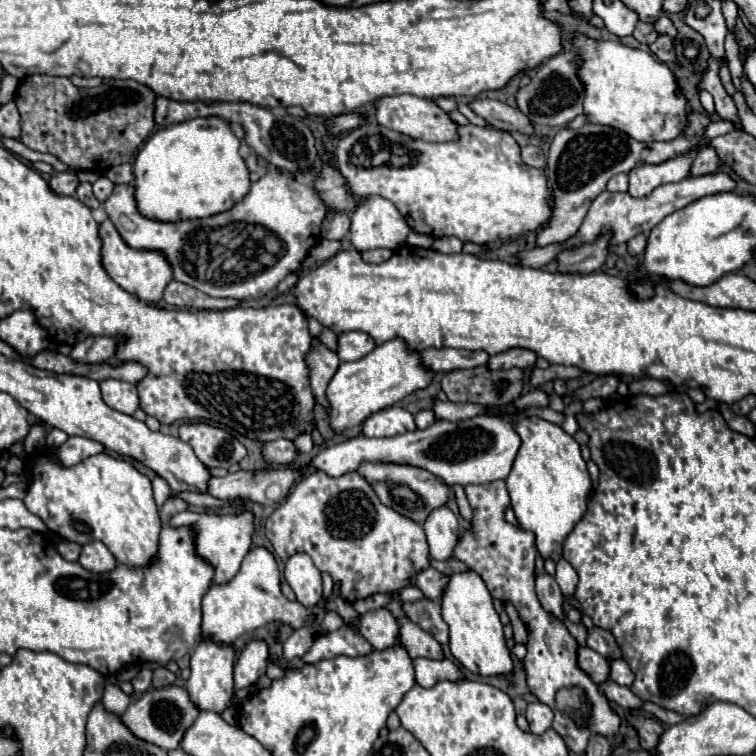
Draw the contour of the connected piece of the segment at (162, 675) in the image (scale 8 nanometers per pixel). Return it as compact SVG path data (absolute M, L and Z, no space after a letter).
M156 668L154 670L154 676L152 676L152 686L154 688L164 688L168 684L172 684L176 680L174 672L170 672L168 668Z

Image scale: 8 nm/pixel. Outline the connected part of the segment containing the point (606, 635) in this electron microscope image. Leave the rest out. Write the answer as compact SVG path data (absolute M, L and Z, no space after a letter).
M590 628L588 636L586 636L586 644L600 652L604 658L612 658L612 656L620 656L620 650L616 648L616 640L612 640L612 634L608 630L602 628Z

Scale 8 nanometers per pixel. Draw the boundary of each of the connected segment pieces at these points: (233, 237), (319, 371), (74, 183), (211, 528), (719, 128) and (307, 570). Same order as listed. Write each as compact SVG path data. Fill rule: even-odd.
M268 168L268 172L258 180L252 182L250 192L236 202L230 210L212 214L206 218L196 220L178 220L178 222L160 222L146 218L136 208L134 186L132 184L118 184L110 198L102 204L108 218L114 222L116 230L120 232L122 240L134 250L156 250L160 252L172 268L174 280L184 282L188 286L198 288L200 292L216 298L236 298L236 300L256 300L272 290L276 290L278 282L286 278L292 270L300 266L306 258L310 248L314 248L320 240L320 224L326 214L326 206L318 192L300 180L278 172L276 168Z
M312 338L312 348L306 354L306 366L310 376L310 388L318 402L326 408L328 402L324 400L324 388L328 386L330 376L334 376L336 368L340 366L340 358L330 348L326 348L318 338Z
M58 172L56 176L50 178L50 188L56 192L56 194L64 194L64 196L72 196L78 188L78 178L76 178L76 172Z
M240 510L236 514L196 514L196 512L182 512L172 516L172 526L192 526L196 530L196 552L216 568L214 582L224 584L236 576L244 556L252 546L252 532L254 532L254 514L250 510Z
M716 120L716 122L712 122L710 126L708 126L708 130L706 130L706 134L704 134L704 140L710 140L710 138L716 138L716 136L720 136L720 134L728 134L728 132L732 132L734 130L734 122L730 122L730 120Z
M304 552L292 554L284 566L284 578L300 604L312 608L322 598L322 576L312 558Z

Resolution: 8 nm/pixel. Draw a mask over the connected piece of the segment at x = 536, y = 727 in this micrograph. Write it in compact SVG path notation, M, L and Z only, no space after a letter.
M532 702L526 710L526 718L530 722L530 732L532 734L542 734L552 726L552 710L542 704L542 702Z

